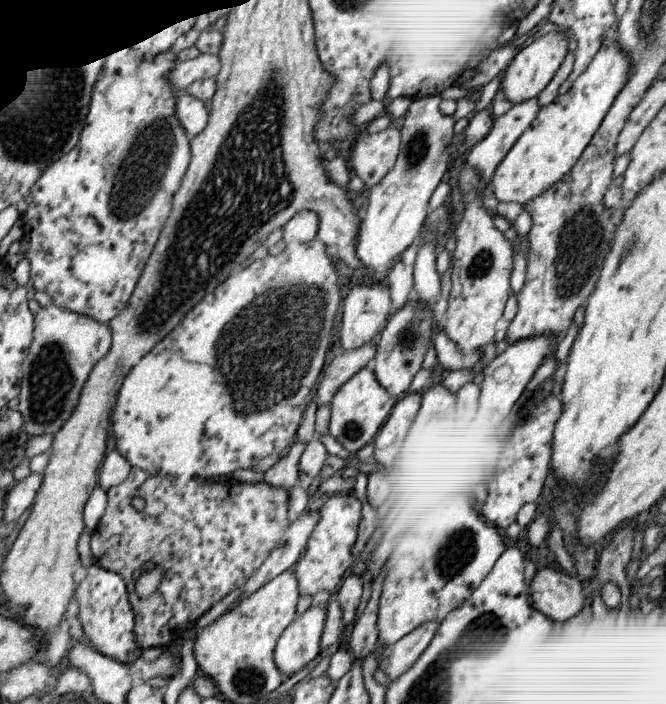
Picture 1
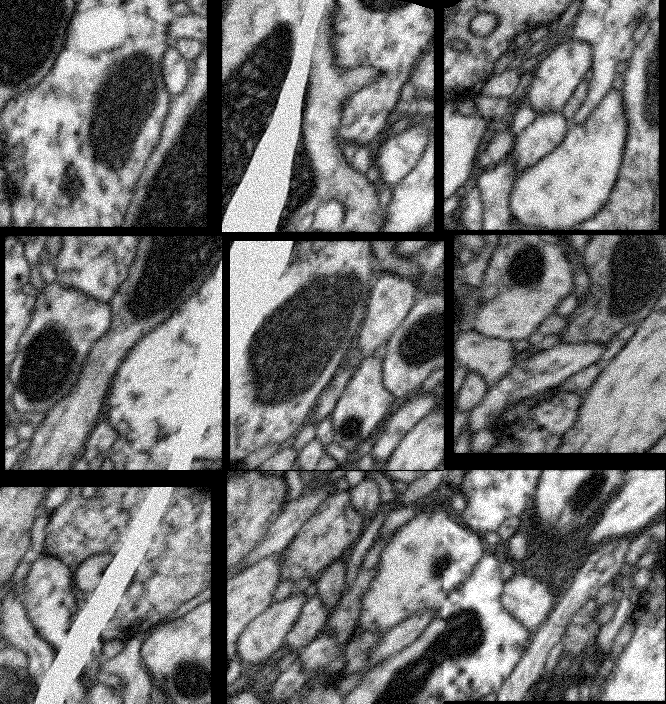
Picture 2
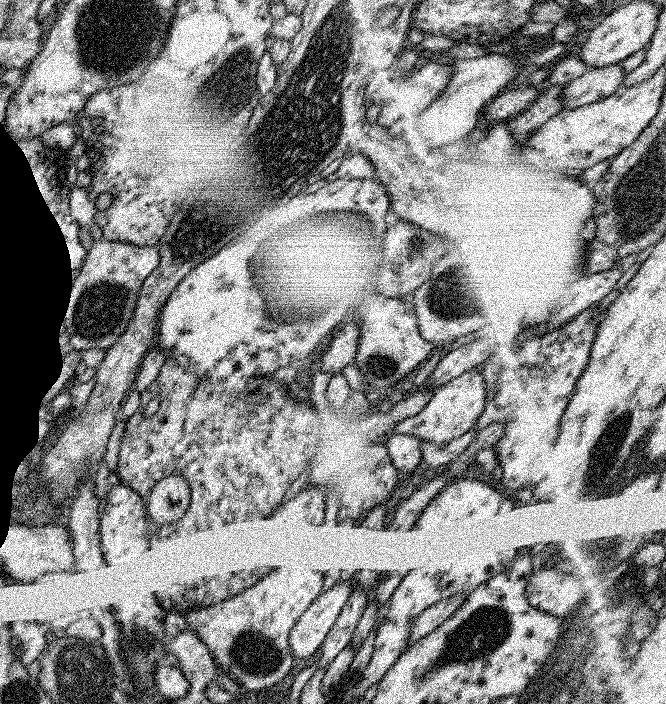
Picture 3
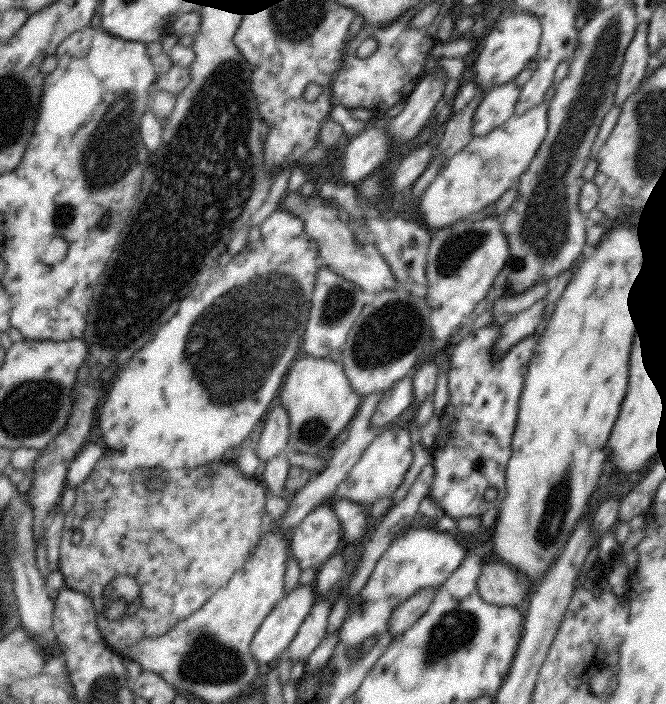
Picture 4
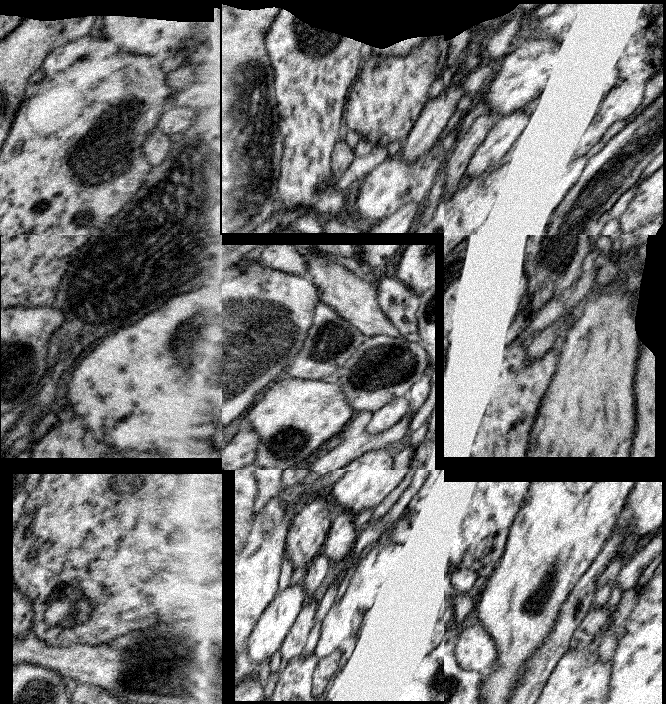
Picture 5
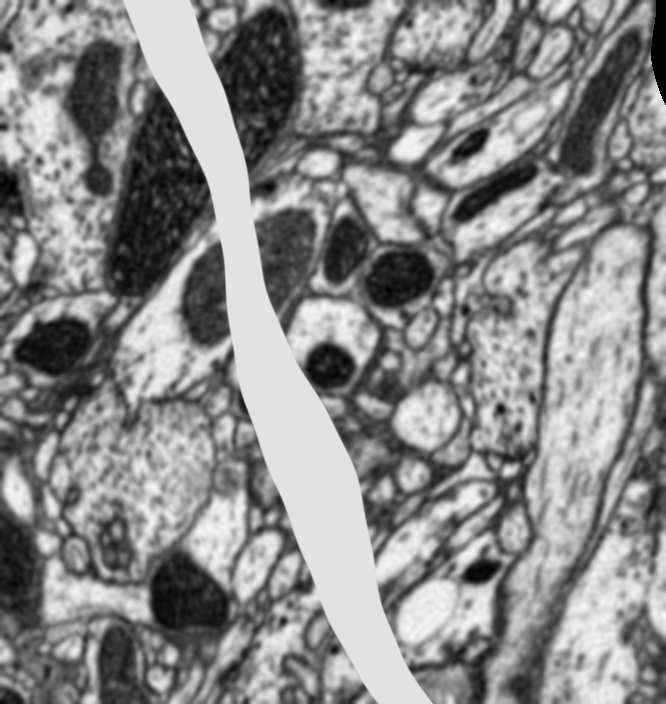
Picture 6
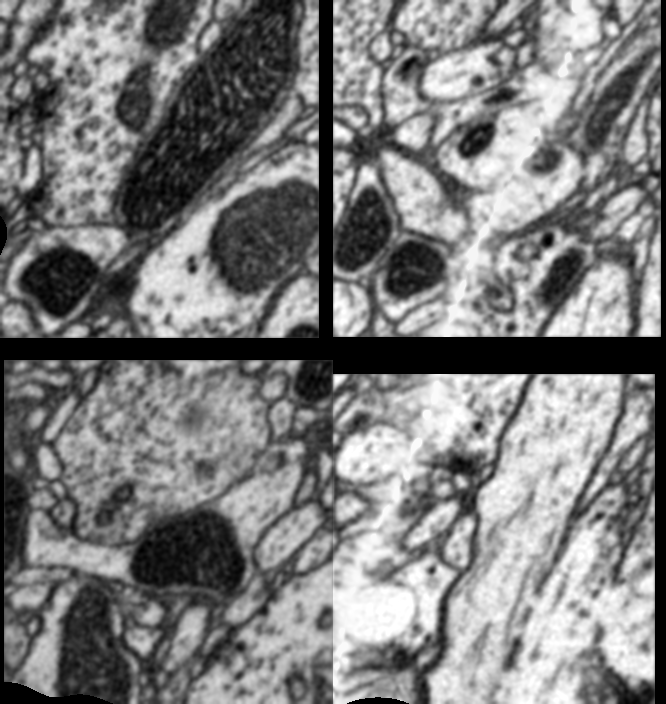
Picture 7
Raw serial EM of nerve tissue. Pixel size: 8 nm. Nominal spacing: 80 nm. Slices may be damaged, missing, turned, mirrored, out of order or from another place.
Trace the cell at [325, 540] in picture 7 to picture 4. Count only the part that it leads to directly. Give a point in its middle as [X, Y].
[311, 632]

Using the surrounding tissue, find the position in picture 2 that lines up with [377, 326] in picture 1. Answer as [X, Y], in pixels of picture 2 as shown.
[391, 327]

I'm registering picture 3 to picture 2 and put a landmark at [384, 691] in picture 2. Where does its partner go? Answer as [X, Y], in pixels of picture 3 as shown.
[399, 691]

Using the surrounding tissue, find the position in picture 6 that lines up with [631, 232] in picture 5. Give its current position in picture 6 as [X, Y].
[639, 138]

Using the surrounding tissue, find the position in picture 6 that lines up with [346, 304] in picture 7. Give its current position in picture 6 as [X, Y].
[349, 318]

